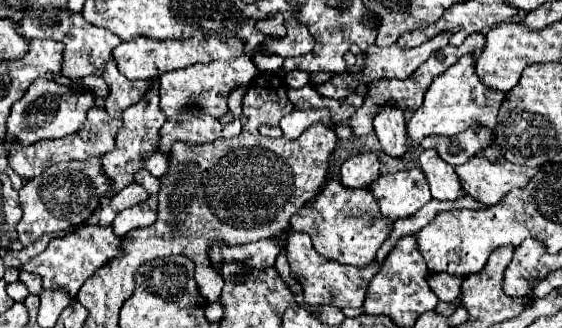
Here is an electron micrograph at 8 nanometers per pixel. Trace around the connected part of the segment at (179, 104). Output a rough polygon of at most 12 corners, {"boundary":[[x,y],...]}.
{"boundary":[[247,55],[161,75],[161,111],[225,115],[259,71]]}

